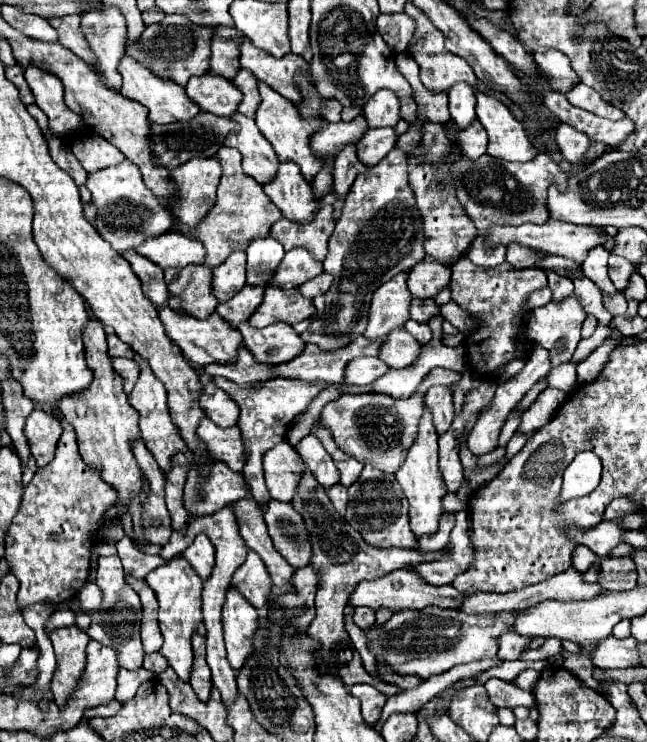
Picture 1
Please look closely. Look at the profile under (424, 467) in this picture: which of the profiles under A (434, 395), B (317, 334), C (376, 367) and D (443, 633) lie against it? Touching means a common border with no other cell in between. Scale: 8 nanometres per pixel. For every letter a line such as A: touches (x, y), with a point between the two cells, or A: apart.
A: touches (432, 420)
B: apart
C: apart
D: apart

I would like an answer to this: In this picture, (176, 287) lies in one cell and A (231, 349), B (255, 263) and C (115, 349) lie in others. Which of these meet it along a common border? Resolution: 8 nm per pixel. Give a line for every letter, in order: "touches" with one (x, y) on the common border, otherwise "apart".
A: touches (198, 318)
B: apart
C: apart

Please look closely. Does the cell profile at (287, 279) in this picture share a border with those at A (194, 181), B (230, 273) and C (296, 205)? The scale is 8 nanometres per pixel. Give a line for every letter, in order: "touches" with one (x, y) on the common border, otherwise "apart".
A: apart
B: apart
C: apart

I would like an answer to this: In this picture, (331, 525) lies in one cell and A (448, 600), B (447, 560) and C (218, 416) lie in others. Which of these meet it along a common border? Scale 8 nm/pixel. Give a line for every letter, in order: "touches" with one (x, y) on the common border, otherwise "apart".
A: touches (373, 579)
B: touches (427, 562)
C: apart

